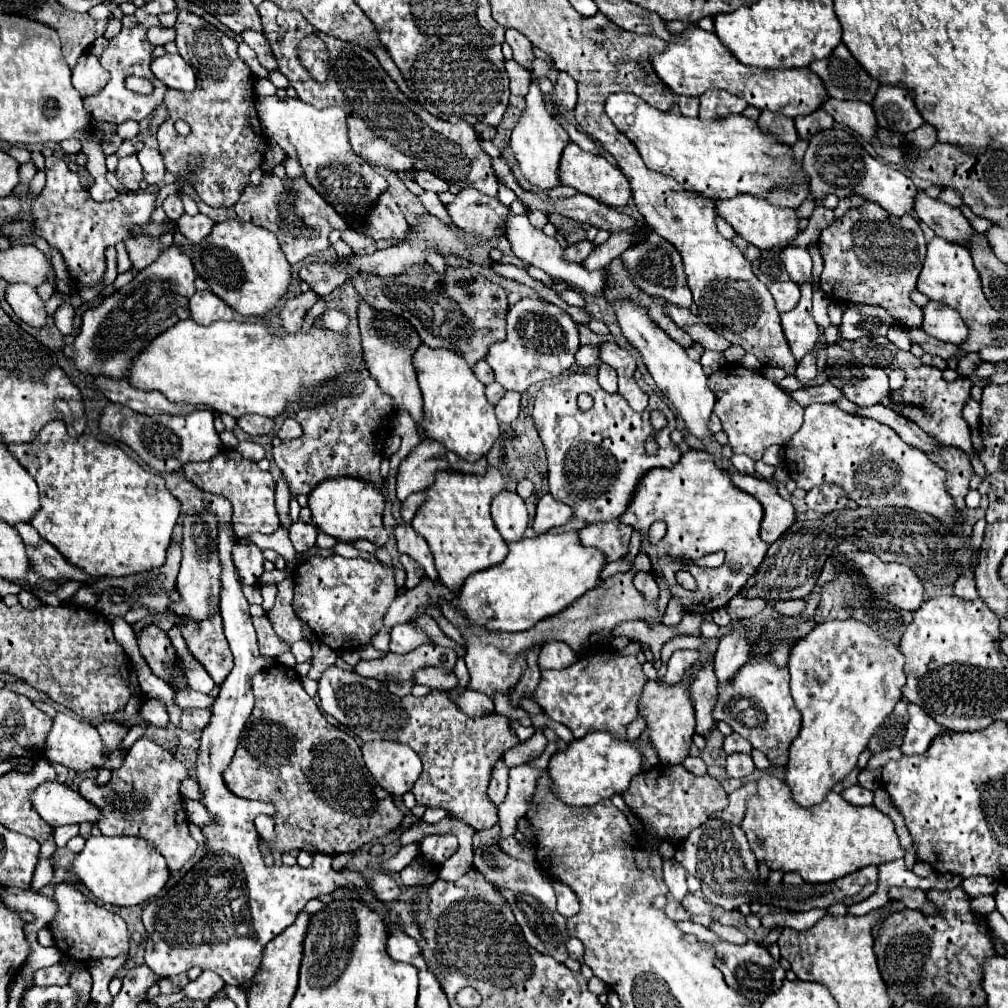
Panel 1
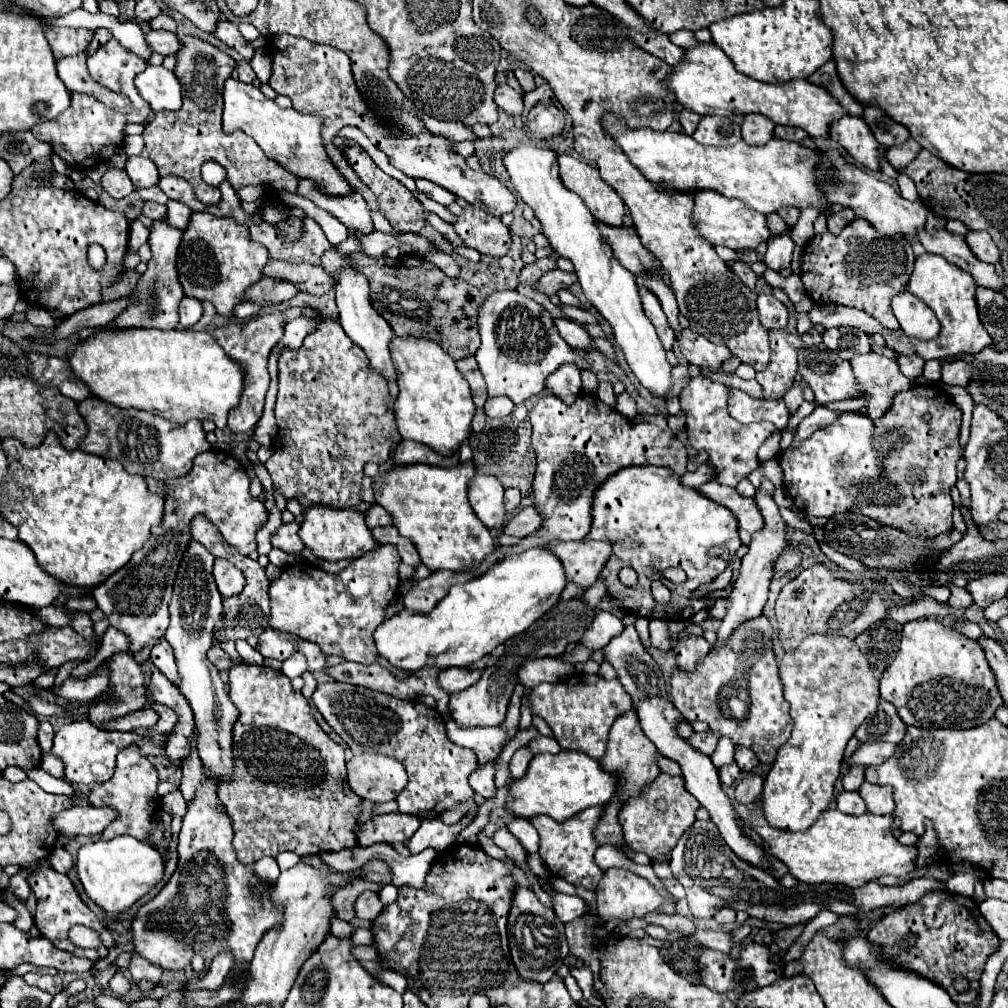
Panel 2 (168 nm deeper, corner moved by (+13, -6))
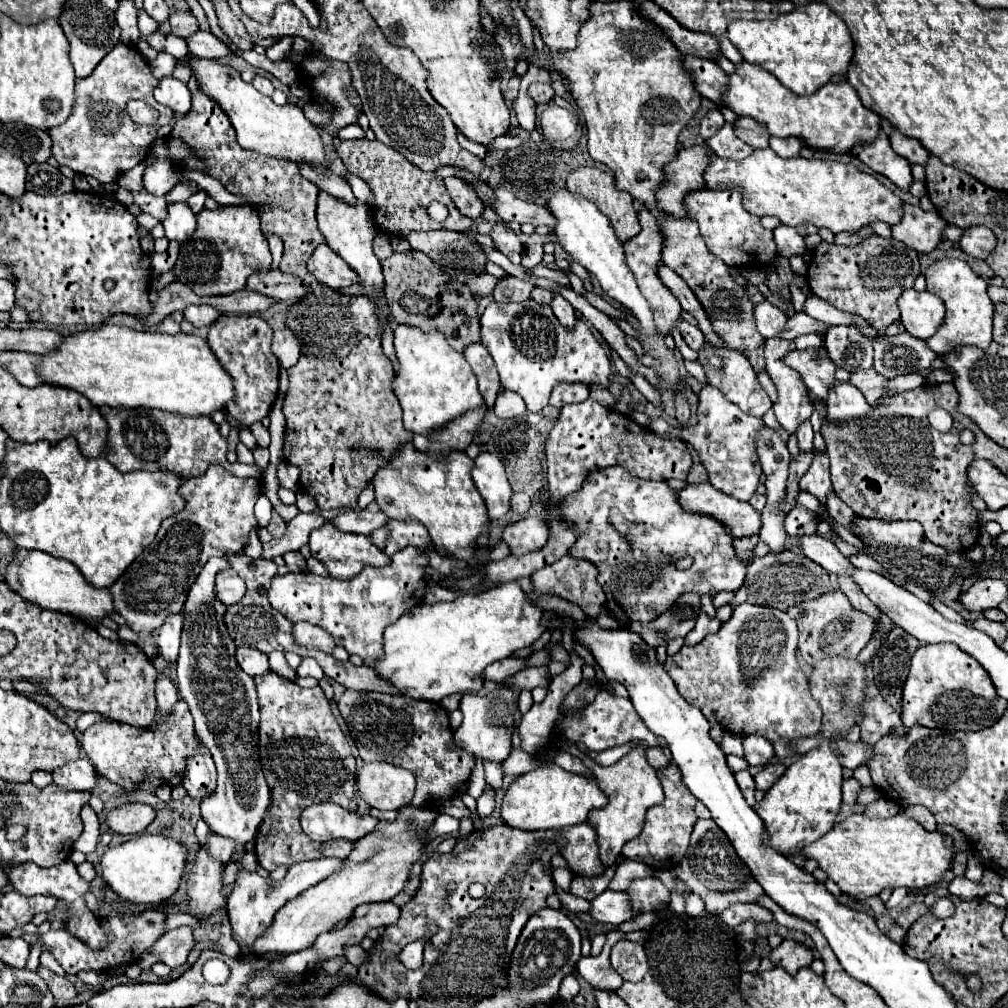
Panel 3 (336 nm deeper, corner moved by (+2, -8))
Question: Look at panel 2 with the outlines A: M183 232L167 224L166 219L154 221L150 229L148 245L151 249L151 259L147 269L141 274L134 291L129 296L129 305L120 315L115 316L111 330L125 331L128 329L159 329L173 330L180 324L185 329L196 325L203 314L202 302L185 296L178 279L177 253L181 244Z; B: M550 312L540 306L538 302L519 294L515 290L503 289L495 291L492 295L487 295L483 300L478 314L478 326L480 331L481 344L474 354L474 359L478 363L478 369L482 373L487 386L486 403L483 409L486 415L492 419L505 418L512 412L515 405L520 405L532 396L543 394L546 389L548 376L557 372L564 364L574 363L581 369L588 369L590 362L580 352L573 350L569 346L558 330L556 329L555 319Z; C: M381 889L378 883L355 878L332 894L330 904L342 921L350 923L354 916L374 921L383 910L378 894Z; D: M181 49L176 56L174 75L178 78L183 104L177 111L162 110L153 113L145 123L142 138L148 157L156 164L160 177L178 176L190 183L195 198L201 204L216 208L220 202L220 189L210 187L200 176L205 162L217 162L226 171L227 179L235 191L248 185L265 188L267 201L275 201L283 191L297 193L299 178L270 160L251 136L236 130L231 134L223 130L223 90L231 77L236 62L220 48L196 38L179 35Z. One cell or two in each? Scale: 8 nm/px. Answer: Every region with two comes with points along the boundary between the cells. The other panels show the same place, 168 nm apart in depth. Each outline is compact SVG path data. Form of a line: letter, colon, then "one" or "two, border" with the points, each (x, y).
A: two, border (184, 294), (178, 305), (179, 323)
B: two, border (489, 397), (506, 396), (515, 404)
C: two, border (377, 893), (370, 889), (363, 891), (354, 902), (355, 915)
D: one

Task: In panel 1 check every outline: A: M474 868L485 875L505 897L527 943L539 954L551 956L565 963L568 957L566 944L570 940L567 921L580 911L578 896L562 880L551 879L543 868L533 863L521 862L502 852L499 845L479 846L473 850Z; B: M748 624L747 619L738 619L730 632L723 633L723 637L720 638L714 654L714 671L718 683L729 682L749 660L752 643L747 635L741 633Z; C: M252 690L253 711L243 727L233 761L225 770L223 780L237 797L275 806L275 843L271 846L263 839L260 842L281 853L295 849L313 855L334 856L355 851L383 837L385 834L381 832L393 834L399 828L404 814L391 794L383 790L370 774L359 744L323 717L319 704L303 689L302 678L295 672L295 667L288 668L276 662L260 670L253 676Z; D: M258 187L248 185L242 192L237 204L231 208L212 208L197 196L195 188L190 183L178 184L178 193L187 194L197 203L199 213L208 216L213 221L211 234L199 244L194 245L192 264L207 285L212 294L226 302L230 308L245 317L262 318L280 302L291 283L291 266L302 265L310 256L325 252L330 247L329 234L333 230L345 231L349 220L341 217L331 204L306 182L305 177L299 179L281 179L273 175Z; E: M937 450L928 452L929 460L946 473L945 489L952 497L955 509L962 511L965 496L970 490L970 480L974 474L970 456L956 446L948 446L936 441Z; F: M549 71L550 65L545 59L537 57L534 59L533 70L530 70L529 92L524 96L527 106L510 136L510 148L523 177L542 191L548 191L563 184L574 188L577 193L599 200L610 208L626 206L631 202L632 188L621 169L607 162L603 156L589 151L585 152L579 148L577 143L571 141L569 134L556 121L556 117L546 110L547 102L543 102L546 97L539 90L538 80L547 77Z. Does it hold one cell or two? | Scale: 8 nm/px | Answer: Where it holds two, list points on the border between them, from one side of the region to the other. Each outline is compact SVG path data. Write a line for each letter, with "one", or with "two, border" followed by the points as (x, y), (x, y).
A: two, border (551, 879), (556, 899), (556, 909), (567, 919)
B: one
C: one
D: two, border (214, 223), (233, 218), (248, 220), (268, 229), (276, 238), (286, 260), (291, 265)
E: one
F: two, border (571, 142), (562, 150), (559, 160), (559, 180), (562, 183)

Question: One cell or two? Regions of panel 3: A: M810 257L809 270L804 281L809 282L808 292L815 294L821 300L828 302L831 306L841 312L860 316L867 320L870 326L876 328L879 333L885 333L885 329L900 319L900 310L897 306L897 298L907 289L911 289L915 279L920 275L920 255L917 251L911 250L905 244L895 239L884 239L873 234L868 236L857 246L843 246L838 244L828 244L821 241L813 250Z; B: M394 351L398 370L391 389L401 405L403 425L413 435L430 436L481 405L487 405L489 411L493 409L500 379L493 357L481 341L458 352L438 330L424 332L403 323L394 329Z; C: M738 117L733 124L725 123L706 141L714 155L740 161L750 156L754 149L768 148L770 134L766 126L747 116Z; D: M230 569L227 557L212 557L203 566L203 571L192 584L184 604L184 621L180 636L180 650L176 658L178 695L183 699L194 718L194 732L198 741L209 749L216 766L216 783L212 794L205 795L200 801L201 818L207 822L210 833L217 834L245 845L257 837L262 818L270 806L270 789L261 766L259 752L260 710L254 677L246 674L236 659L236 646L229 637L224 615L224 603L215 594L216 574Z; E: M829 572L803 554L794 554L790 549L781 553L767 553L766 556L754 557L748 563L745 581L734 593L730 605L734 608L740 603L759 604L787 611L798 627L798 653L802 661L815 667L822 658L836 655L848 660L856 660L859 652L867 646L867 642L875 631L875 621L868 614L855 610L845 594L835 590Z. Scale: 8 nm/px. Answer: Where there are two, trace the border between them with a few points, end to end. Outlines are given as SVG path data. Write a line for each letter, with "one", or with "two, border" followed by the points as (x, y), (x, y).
A: one
B: two, border (462, 352), (476, 378), (478, 392), (484, 404)
C: two, border (732, 124), (735, 133), (753, 149)
D: one
E: two, border (834, 590), (797, 602), (787, 610)

